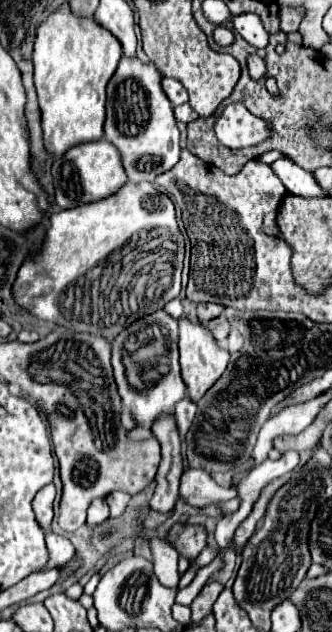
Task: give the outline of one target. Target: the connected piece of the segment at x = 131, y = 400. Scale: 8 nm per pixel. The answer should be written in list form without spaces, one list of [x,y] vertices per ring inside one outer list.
[[[169,315],[163,317],[163,323],[161,327],[169,327],[169,373],[161,375],[161,379],[155,383],[155,387],[151,387],[149,391],[135,391],[131,389],[129,381],[127,381],[127,375],[125,375],[125,367],[121,363],[121,349],[123,349],[123,333],[119,337],[115,337],[113,341],[113,375],[115,375],[115,383],[117,383],[117,389],[119,389],[119,395],[123,399],[123,407],[125,409],[131,409],[131,413],[135,415],[135,419],[143,425],[149,425],[153,419],[157,419],[159,415],[163,413],[169,413],[173,411],[173,405],[177,401],[181,401],[181,397],[185,397],[185,383],[181,379],[181,373],[179,373],[179,361],[177,361],[177,321],[171,319]]]

